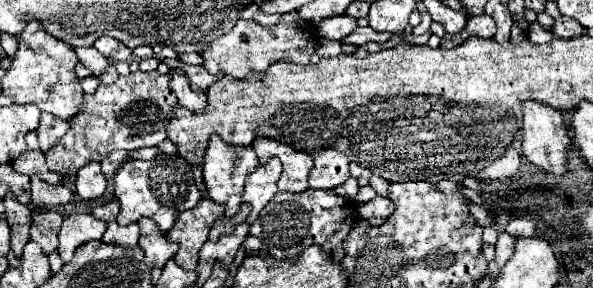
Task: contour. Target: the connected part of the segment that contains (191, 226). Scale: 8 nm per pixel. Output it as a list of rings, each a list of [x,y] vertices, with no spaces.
[[[204,197],[200,205],[184,211],[176,219],[174,227],[166,233],[166,237],[168,241],[180,245],[178,253],[174,255],[174,261],[182,269],[186,271],[196,269],[200,259],[200,249],[208,239],[208,231],[212,223],[220,217],[224,217],[224,205],[216,205],[214,201],[208,201],[208,197]]]

